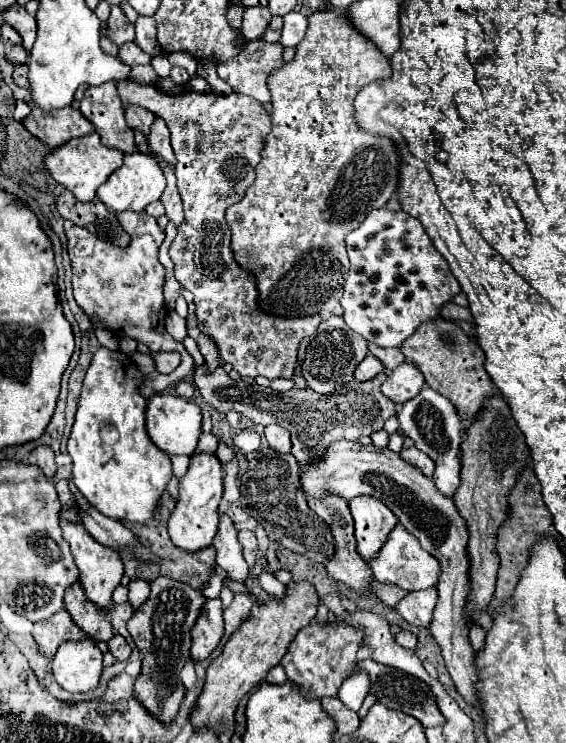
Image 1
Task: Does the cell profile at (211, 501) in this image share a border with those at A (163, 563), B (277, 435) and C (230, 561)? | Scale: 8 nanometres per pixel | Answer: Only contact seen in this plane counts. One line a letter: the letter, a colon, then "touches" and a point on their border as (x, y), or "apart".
A: touches (174, 543)
B: apart
C: touches (217, 529)

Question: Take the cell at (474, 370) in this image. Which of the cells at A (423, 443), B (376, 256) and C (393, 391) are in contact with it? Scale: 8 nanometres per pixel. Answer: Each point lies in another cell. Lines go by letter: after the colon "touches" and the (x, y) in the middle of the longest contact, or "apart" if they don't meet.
A: touches (447, 398)
B: touches (417, 327)
C: touches (418, 369)

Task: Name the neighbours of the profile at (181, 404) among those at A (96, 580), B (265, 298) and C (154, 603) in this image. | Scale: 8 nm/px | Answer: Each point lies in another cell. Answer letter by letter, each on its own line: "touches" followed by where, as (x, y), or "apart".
A: apart
B: apart
C: apart

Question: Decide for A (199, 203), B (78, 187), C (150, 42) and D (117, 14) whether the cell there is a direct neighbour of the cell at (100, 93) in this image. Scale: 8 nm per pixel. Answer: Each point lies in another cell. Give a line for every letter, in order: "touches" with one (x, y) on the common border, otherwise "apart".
A: touches (118, 96)
B: touches (107, 146)
C: apart
D: apart

